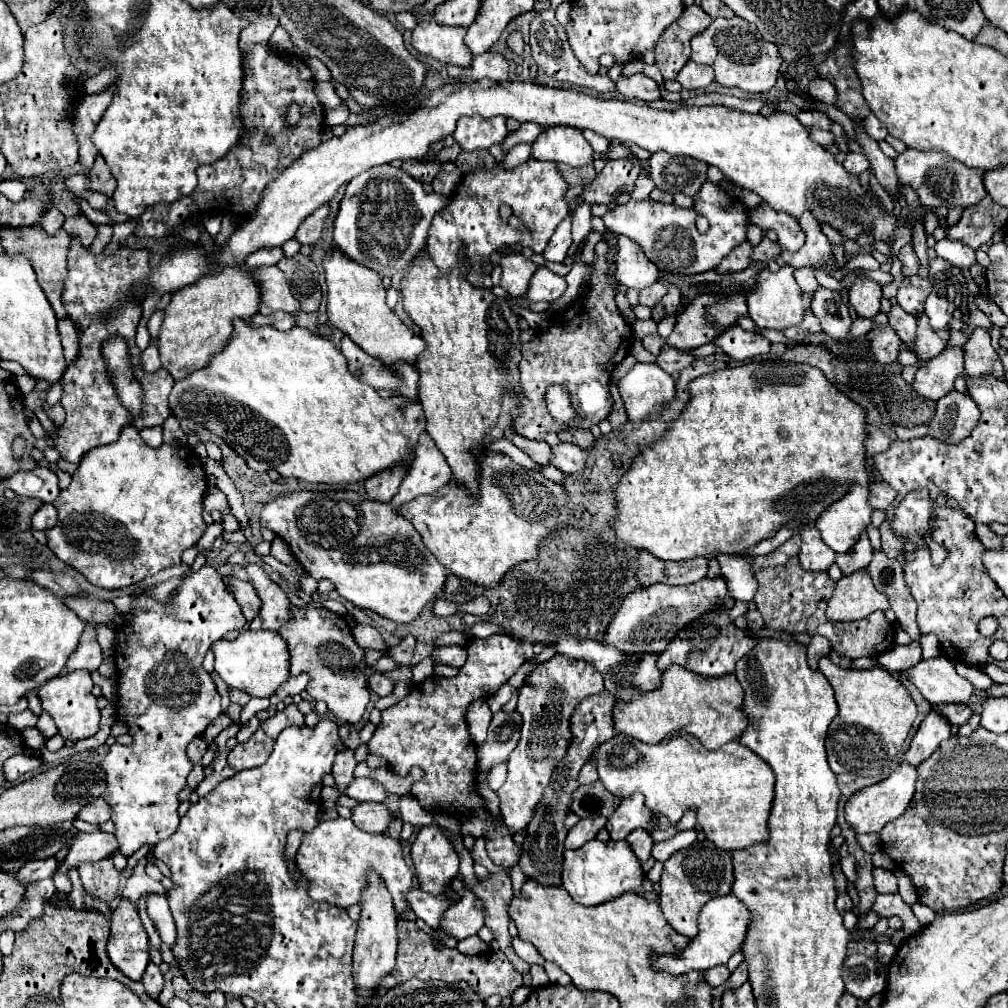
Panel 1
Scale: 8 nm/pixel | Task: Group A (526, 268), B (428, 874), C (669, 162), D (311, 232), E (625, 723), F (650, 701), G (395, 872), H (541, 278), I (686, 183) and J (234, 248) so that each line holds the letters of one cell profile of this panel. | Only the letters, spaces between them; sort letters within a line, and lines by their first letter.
A
B
C I
D
E F
G
H
J

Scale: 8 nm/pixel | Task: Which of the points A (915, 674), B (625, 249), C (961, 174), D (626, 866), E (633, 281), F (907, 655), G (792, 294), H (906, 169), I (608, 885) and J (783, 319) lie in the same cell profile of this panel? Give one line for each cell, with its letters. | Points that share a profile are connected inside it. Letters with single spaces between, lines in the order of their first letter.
A
B E
C H
D I
F
G J

